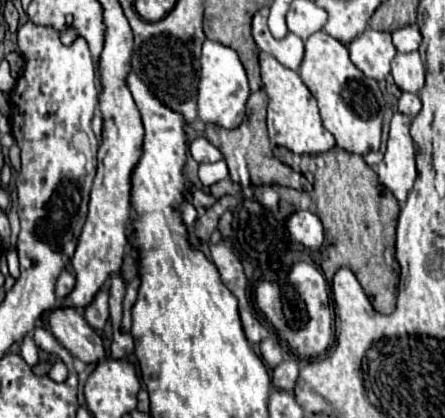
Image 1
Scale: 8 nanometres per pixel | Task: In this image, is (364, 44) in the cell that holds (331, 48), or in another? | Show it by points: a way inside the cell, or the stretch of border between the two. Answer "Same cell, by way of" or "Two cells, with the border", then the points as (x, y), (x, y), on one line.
Two cells, with the border (347, 45), (349, 57), (354, 66), (357, 66), (358, 70), (361, 70), (368, 78), (373, 78), (381, 83)

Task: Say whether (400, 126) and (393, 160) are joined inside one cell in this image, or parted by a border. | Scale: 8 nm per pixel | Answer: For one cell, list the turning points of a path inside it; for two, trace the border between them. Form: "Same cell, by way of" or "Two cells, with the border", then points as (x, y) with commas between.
Same cell, by way of (402, 144)

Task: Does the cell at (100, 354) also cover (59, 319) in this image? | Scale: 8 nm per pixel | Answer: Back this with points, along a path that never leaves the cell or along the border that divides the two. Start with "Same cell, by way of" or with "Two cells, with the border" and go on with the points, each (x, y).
Same cell, by way of (95, 353)

